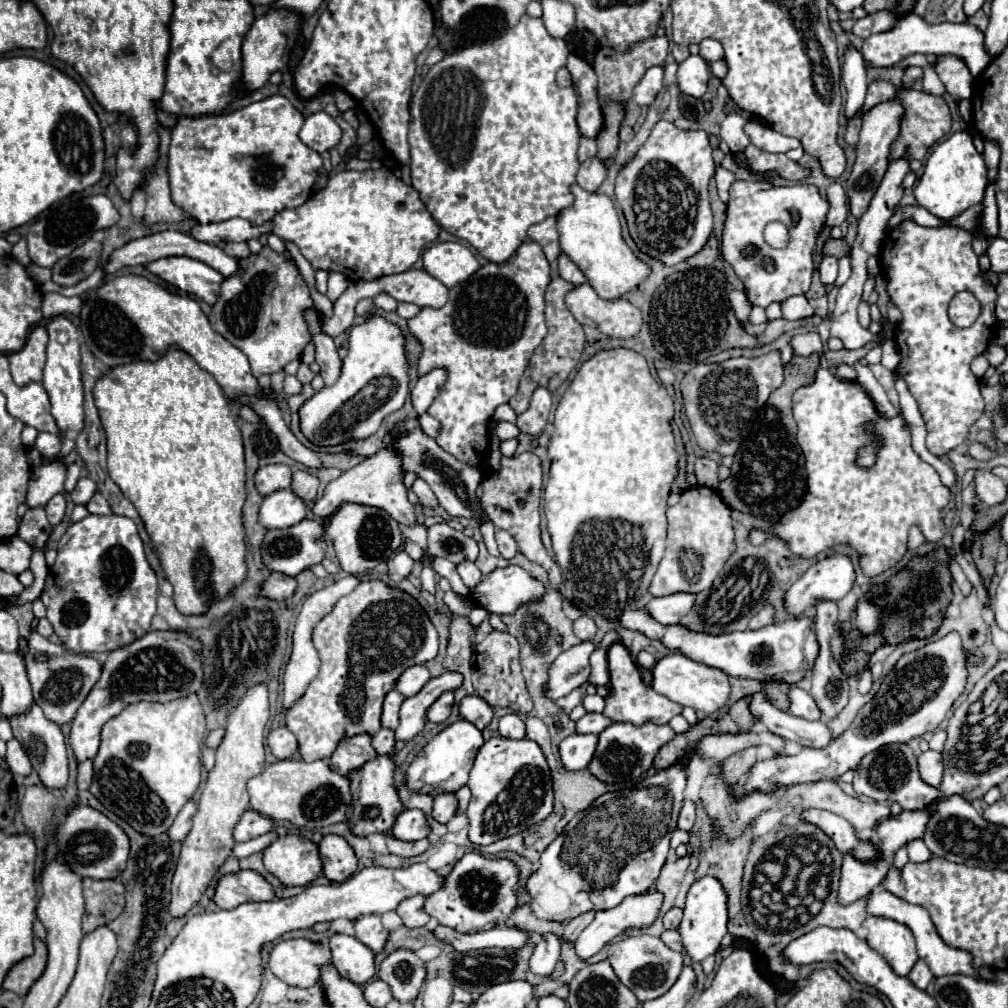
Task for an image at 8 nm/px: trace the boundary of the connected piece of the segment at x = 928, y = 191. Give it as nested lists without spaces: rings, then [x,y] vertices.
[[[970,131],[952,133],[950,137],[940,141],[934,147],[932,155],[928,157],[922,175],[914,185],[914,197],[920,207],[928,209],[936,217],[942,217],[942,219],[958,217],[968,207],[978,205],[982,201],[984,187],[988,183],[986,171],[988,169],[986,169],[984,157],[976,151]]]

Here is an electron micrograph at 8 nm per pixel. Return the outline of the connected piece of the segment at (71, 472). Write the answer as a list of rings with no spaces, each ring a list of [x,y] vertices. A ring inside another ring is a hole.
[[[76,459],[76,461],[68,467],[68,473],[66,473],[66,485],[64,485],[66,491],[72,491],[72,489],[74,489],[76,481],[78,481],[78,477],[80,477],[80,469],[82,469],[82,461],[80,461],[80,459]]]

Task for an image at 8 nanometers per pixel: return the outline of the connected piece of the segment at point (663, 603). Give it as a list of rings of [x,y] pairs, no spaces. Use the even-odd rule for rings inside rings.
[[[674,593],[668,597],[652,599],[646,605],[646,609],[658,623],[672,625],[672,623],[680,623],[680,619],[692,609],[694,601],[696,601],[696,593]]]

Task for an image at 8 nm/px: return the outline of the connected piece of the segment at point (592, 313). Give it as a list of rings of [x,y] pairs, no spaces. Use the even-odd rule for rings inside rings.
[[[584,283],[566,295],[566,307],[582,325],[596,327],[600,333],[614,339],[632,339],[642,329],[642,313],[628,299],[606,301]]]

